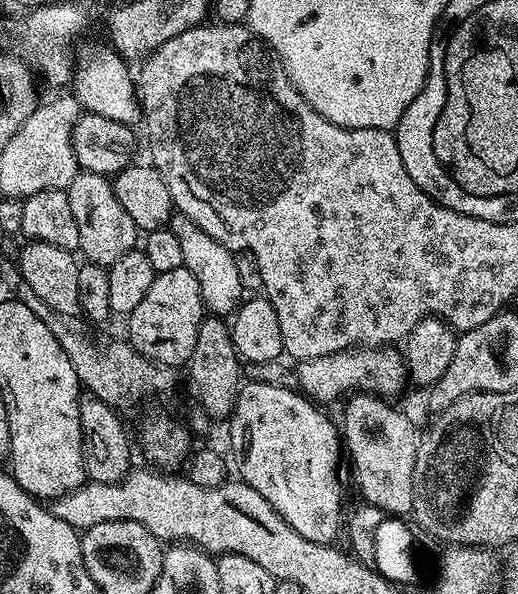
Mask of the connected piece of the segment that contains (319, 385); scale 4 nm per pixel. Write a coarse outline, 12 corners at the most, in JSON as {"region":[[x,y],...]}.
{"region":[[393,345],[354,347],[295,365],[314,402],[407,386]]}

